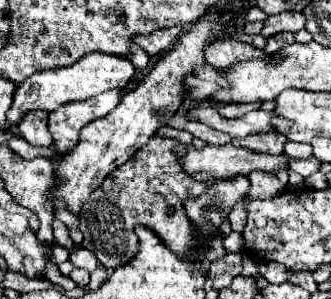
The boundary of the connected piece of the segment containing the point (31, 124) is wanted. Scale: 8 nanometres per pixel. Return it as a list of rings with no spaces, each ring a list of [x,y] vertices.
[[[37,111],[37,113],[27,113],[21,119],[21,125],[17,125],[23,133],[23,139],[29,141],[31,145],[45,145],[49,147],[53,143],[53,137],[47,129],[47,113]]]

